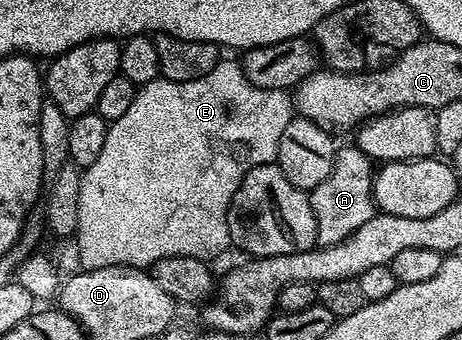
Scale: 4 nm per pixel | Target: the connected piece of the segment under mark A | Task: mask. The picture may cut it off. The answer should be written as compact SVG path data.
M341 146L334 157L334 169L330 169L330 177L322 181L310 192L312 212L316 218L316 241L319 246L329 247L354 233L358 225L366 225L370 217L377 214L376 202L372 199L372 180L374 163L359 147Z

